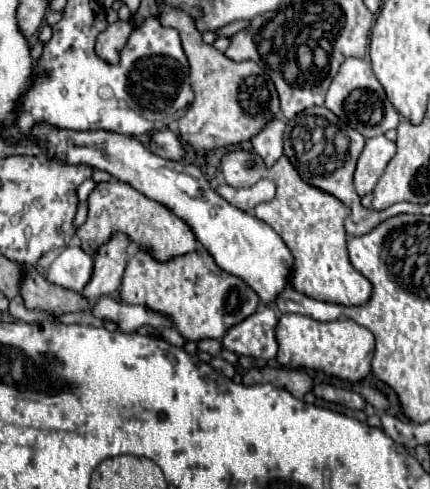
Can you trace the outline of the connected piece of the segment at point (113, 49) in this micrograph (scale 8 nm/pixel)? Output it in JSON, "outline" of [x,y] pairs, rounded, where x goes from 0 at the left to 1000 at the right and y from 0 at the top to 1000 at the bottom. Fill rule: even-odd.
{"outline":[[[270,43],[270,47],[251,47],[247,59],[223,76],[223,108],[251,125],[251,129],[274,129],[279,121],[279,104],[298,84],[298,72],[307,63],[307,47],[302,43]]]}

